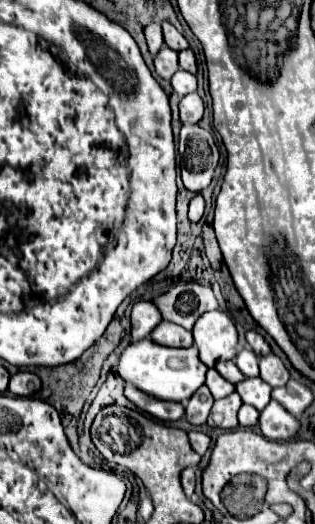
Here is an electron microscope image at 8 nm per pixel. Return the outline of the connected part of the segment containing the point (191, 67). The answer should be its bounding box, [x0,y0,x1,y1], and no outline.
[180,48,196,74]

